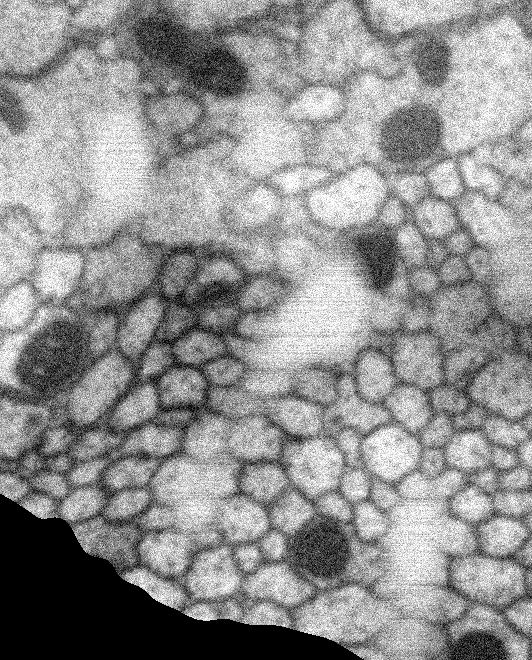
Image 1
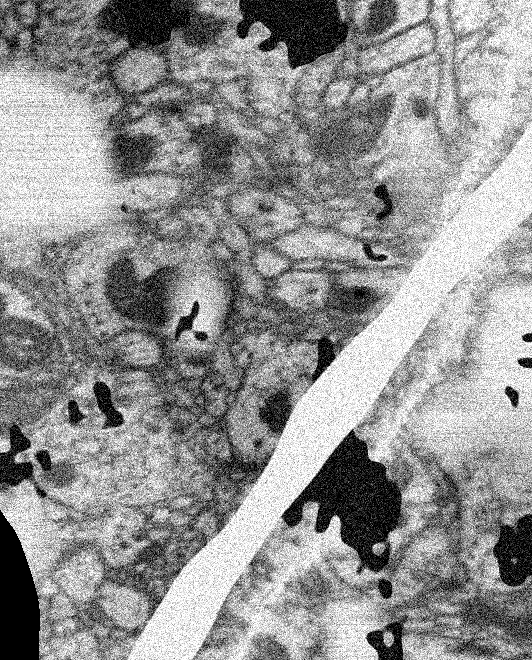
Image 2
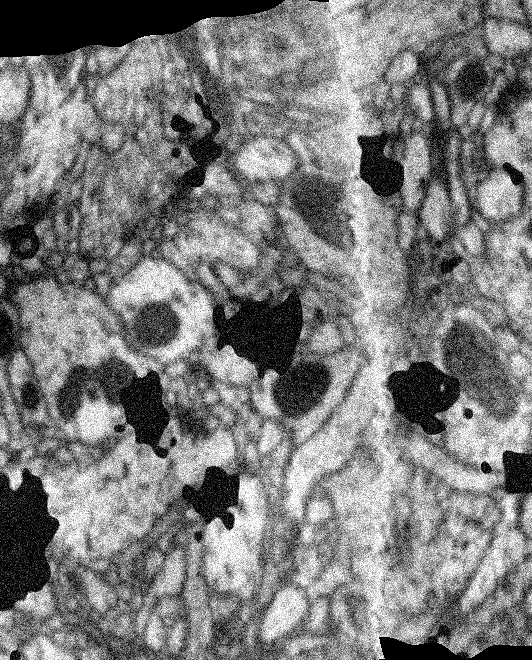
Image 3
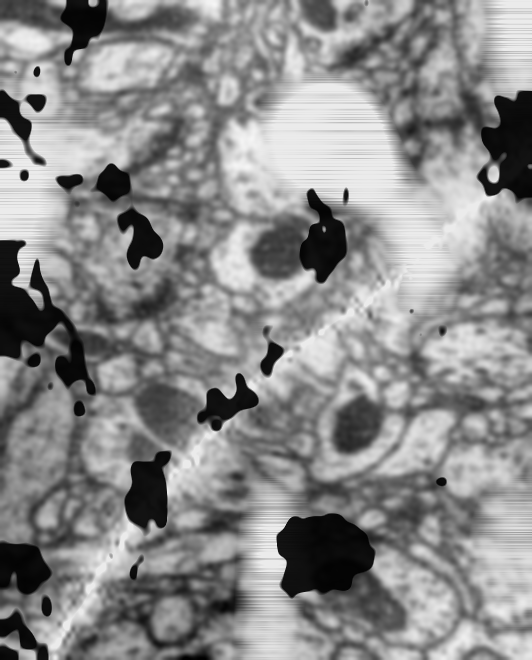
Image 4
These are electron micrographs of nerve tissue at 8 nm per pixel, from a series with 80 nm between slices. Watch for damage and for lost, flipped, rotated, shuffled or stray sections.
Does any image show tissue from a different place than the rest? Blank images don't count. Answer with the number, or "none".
1

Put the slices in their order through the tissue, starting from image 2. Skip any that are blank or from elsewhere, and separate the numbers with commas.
2, 3, 4

